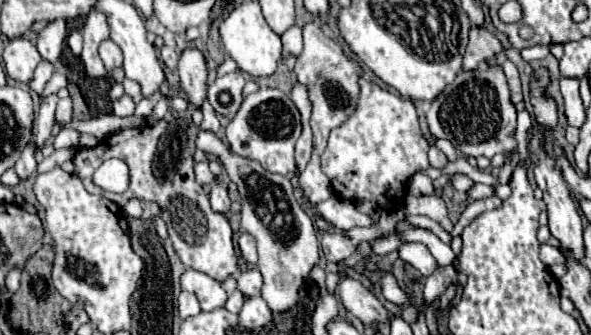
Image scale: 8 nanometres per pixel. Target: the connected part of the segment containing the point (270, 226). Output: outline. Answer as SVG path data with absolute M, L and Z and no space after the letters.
M200 131L196 145L206 155L220 159L228 177L238 185L238 193L242 197L242 227L258 241L258 269L264 277L262 297L274 313L288 311L294 307L294 295L300 285L318 265L318 239L314 223L296 201L290 179L266 171L260 163L234 155L214 133Z

